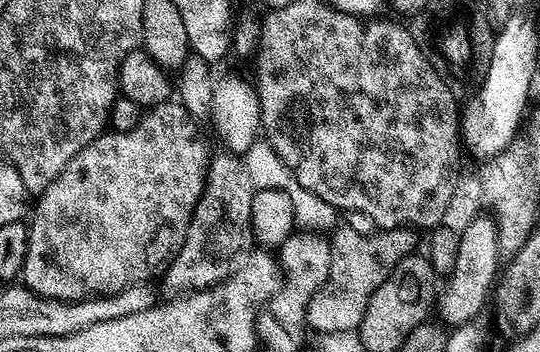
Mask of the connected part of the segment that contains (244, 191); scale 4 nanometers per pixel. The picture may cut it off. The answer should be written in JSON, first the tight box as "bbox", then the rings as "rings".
{"bbox":[164,155,255,294],"rings":[[[224,155],[212,157],[209,178],[193,211],[187,238],[164,269],[165,284],[177,291],[174,293],[188,294],[227,279],[254,251],[251,202],[255,189],[244,163],[236,155]]]}

